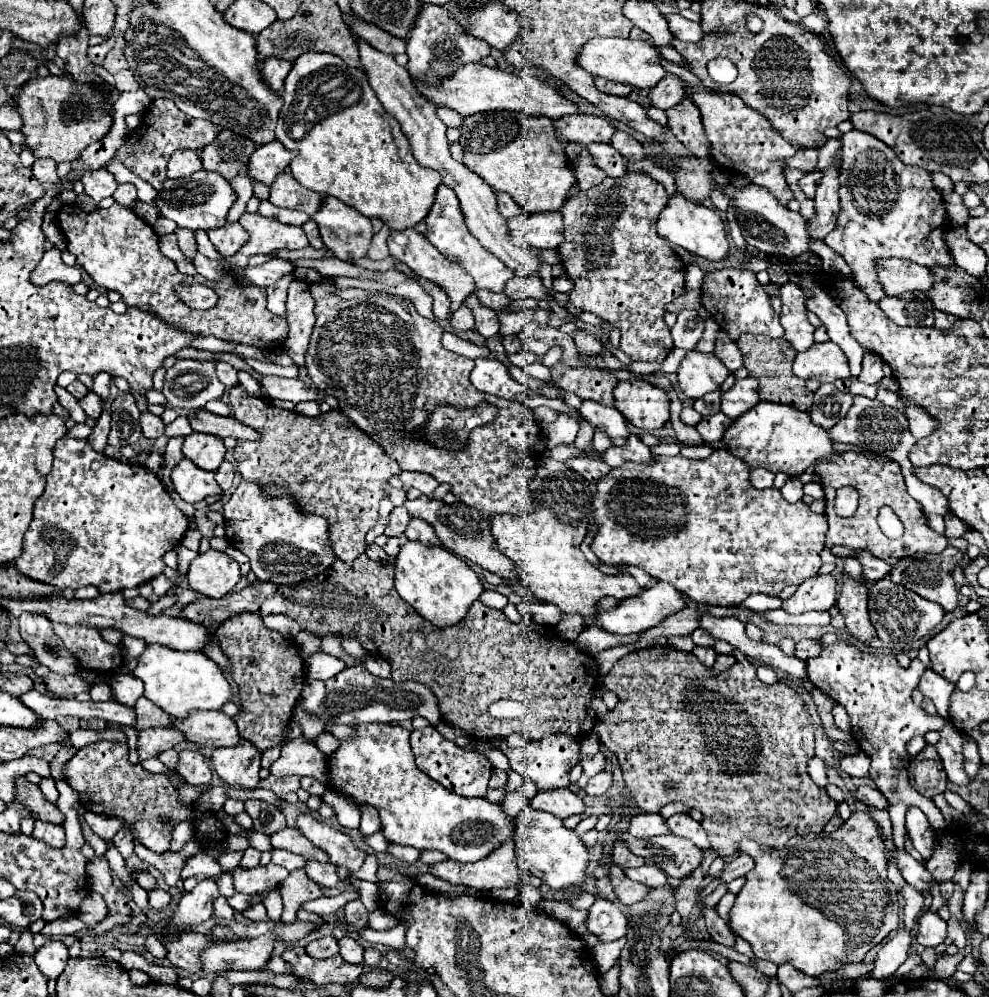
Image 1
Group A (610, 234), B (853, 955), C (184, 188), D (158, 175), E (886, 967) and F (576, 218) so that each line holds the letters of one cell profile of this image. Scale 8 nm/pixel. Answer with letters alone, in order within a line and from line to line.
A F
B
C
D
E

